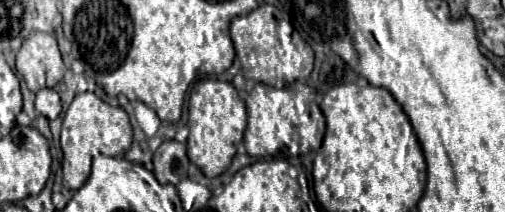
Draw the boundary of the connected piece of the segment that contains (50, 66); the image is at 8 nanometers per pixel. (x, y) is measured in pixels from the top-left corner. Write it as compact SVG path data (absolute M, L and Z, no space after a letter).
M35 33L27 39L17 53L17 71L33 93L43 87L55 87L65 75L65 63L55 37L49 33Z

